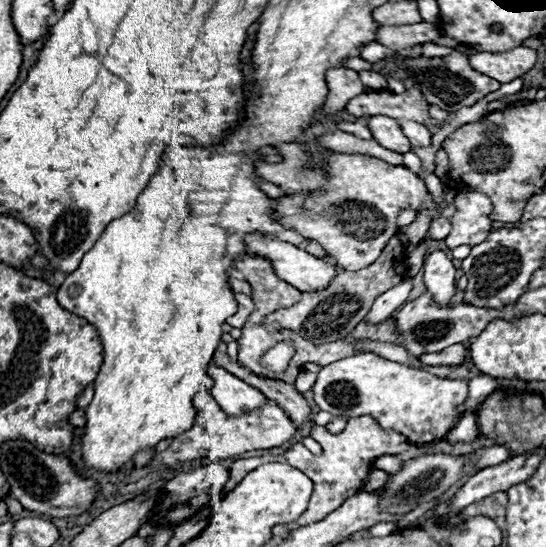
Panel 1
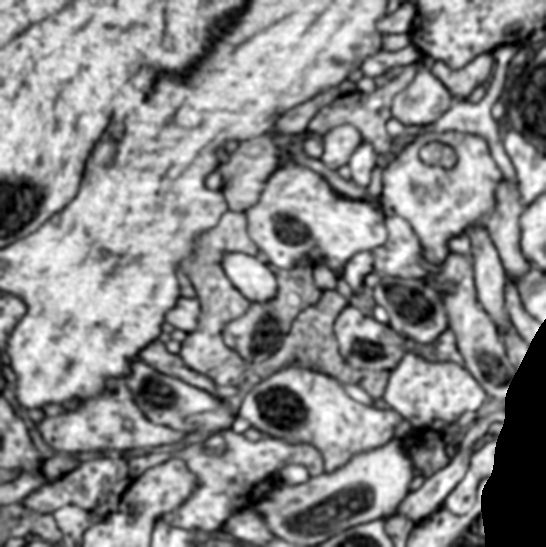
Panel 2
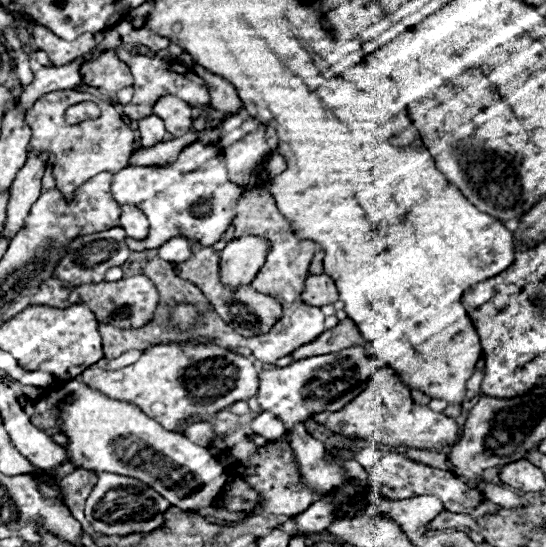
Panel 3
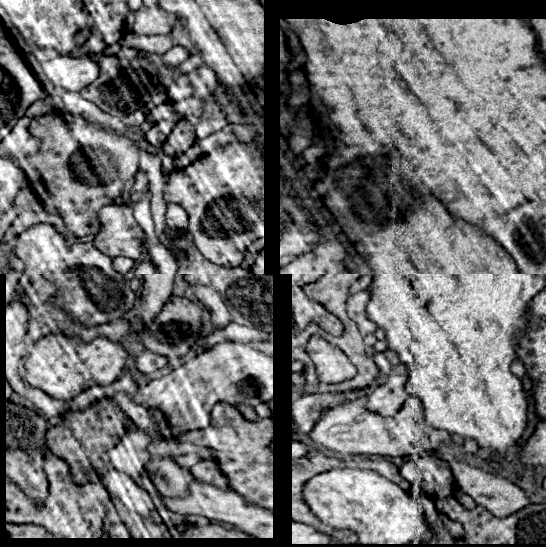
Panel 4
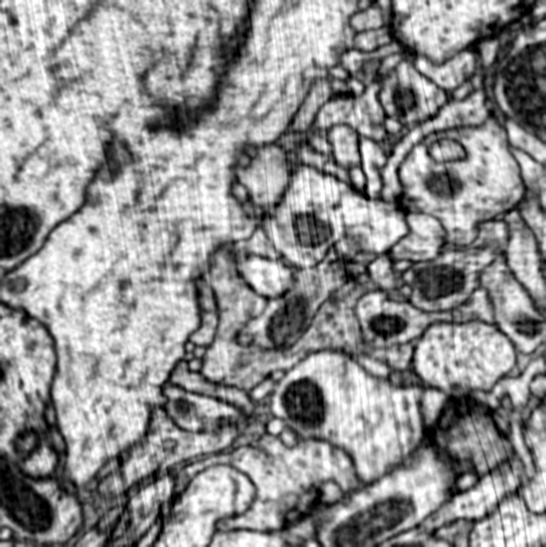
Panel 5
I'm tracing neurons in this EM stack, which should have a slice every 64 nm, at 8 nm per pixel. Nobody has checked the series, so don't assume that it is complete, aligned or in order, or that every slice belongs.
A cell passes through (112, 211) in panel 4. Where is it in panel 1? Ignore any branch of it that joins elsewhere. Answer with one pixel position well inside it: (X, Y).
(470, 224)

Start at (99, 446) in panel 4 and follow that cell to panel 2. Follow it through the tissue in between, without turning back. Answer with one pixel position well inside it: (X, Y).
(426, 447)

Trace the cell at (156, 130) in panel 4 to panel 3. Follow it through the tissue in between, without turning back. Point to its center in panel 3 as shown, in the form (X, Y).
(150, 129)

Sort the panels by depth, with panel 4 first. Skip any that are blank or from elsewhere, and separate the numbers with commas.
4, 1, 5, 2, 3

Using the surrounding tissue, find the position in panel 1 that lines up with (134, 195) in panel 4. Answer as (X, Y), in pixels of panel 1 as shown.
(446, 187)

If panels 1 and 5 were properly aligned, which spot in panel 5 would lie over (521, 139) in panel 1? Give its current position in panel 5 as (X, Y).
(478, 164)

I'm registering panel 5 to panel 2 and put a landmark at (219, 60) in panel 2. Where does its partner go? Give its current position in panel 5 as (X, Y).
(226, 77)

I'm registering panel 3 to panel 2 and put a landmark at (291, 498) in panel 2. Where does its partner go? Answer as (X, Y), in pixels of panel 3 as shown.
(197, 459)

